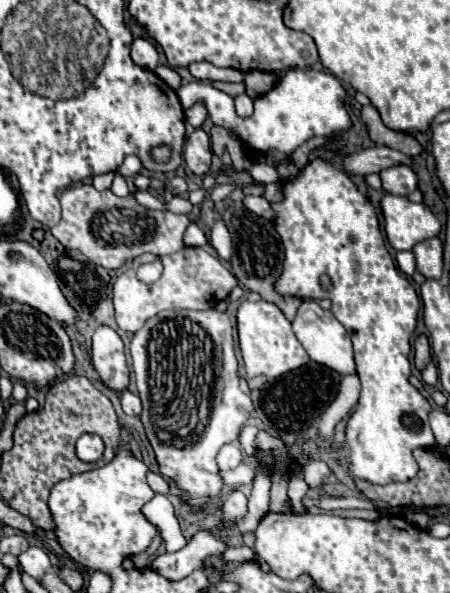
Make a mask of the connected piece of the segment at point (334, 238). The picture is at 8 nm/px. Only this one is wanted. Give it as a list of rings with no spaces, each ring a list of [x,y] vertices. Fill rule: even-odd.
[[[312,160],[294,180],[282,184],[284,202],[272,204],[276,210],[276,230],[284,242],[286,258],[284,270],[276,282],[280,294],[298,296],[302,300],[332,300],[332,312],[336,320],[346,328],[354,344],[356,374],[362,382],[362,394],[356,410],[346,424],[346,446],[348,446],[348,472],[352,478],[366,480],[370,484],[406,482],[416,476],[418,464],[412,456],[414,448],[434,446],[434,436],[428,424],[428,412],[432,410],[428,400],[408,382],[410,376],[410,336],[418,324],[420,300],[406,280],[392,256],[386,250],[374,206],[354,186],[352,178],[324,160]],[[320,276],[328,276],[332,286],[322,288]]]

